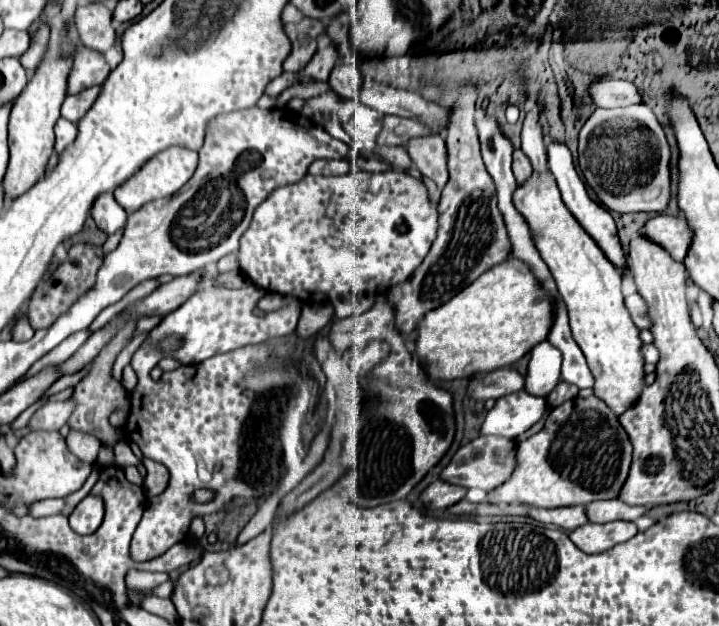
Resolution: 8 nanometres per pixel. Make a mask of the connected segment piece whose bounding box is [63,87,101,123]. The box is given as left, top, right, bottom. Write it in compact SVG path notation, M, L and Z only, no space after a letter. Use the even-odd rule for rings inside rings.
M93 87L93 89L85 89L77 95L67 95L63 101L63 117L79 123L79 119L91 109L91 105L95 103L95 97L101 93L101 87Z

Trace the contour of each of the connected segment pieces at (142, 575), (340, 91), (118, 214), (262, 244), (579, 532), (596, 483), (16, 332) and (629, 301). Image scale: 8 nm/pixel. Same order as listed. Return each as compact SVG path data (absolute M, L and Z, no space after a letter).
M131 569L125 577L125 583L127 587L131 589L141 589L141 591L151 591L155 585L161 585L163 581L167 581L169 575L167 573L149 573L149 571L137 571L137 569Z
M339 63L339 65L333 67L327 83L337 95L347 97L347 99L357 99L357 91L359 91L361 79L359 79L359 75L357 75L353 65Z
M101 193L101 197L97 197L97 201L93 201L91 217L95 219L97 227L103 229L109 235L115 233L117 229L121 229L125 225L125 221L127 221L127 213L115 201L113 193Z
M353 169L347 175L339 175L339 177L313 177L313 175L305 175L299 183L295 185L287 185L281 189L275 189L267 201L263 201L259 205L259 209L253 215L253 221L249 225L249 229L243 233L241 237L241 247L239 247L239 263L243 273L261 289L265 291L273 291L273 293L281 293L281 295L293 295L299 301L309 301L315 299L317 303L321 301L339 301L345 299L353 293L373 293L373 295L381 295L385 293L391 285L403 283L409 279L409 275L423 263L425 255L429 253L435 237L437 237L437 225L439 225L439 213L437 213L437 203L433 203L429 199L429 193L423 185L421 179L409 175L409 173L397 173L397 171L385 171L385 173L367 173L367 171L357 171Z
M611 521L603 525L585 523L583 527L569 533L571 541L585 553L601 553L617 543L629 541L637 533L637 525L629 521Z
M575 397L555 407L545 427L521 441L517 467L507 483L487 495L489 503L525 503L535 507L587 505L599 499L617 499L629 475L633 447L619 417L597 397Z
M23 315L23 317L19 317L17 321L15 321L15 325L13 325L13 329L11 329L11 337L13 337L13 341L29 341L31 337L33 337L33 329L31 329L31 325L27 323L27 317Z
M631 295L625 299L625 307L629 309L631 313L631 319L633 323L639 327L639 329L649 329L649 325L653 325L649 321L649 313L647 313L647 305L645 305L645 299L637 297L637 295Z

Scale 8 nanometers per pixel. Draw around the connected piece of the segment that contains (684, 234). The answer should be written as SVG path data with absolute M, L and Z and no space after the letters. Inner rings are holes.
M657 215L647 225L643 225L641 233L645 233L645 237L653 243L667 249L675 261L683 261L689 245L693 243L693 229L689 229L689 223L683 217Z

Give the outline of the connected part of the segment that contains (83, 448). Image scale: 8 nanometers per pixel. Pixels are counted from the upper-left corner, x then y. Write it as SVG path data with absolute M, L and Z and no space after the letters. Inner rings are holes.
M75 429L67 435L67 447L85 463L95 463L97 451L101 449L101 441L97 437L89 437L87 433L77 433Z

